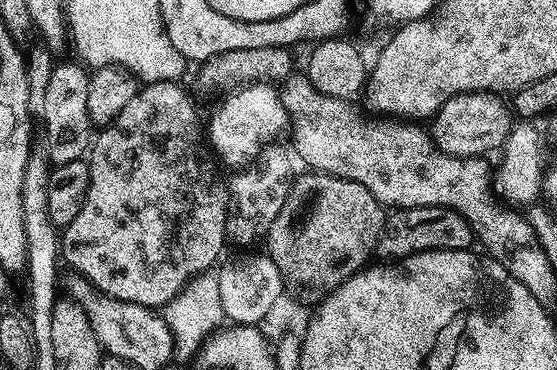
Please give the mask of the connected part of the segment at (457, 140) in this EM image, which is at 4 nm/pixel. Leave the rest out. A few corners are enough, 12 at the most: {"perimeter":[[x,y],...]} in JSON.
{"perimeter":[[495,93],[451,97],[431,118],[450,157],[499,150],[514,124]]}

